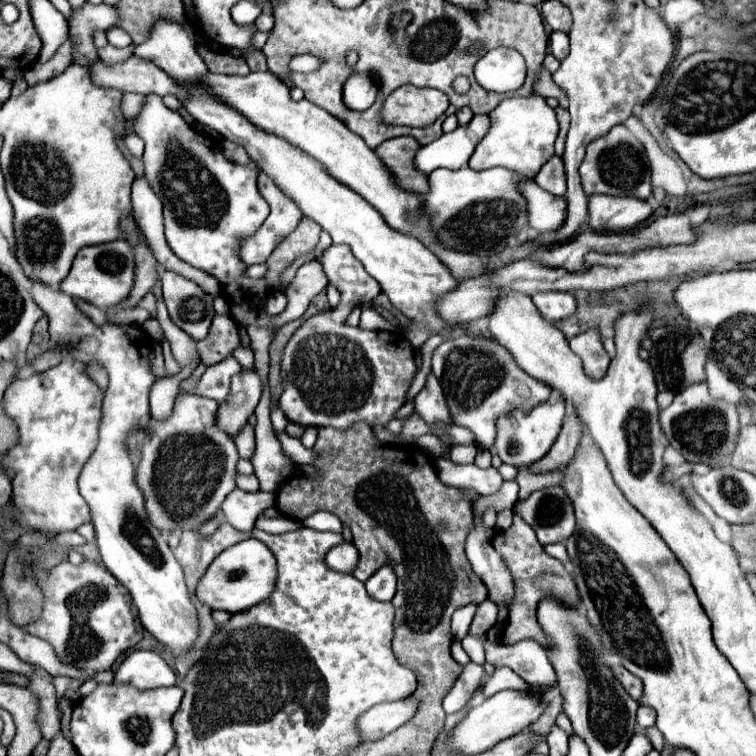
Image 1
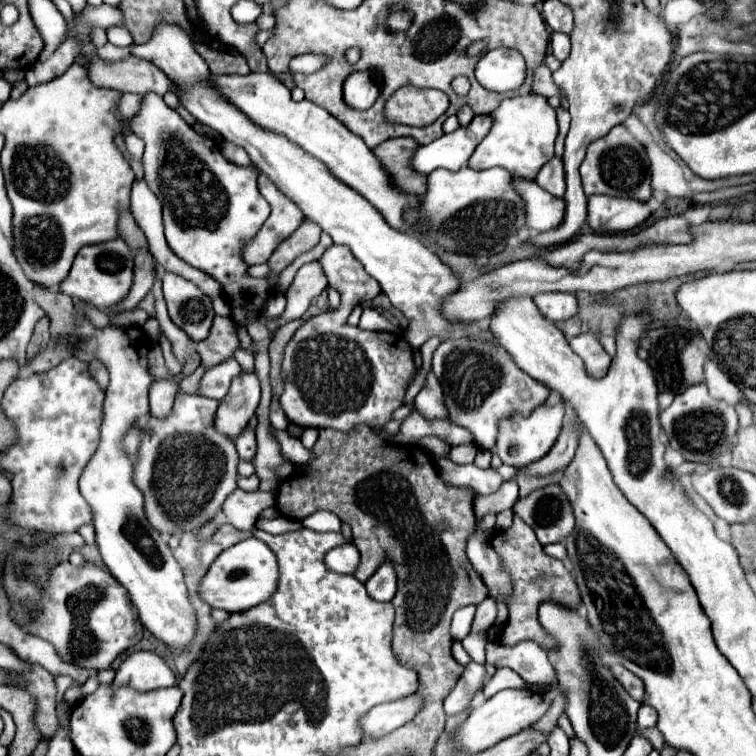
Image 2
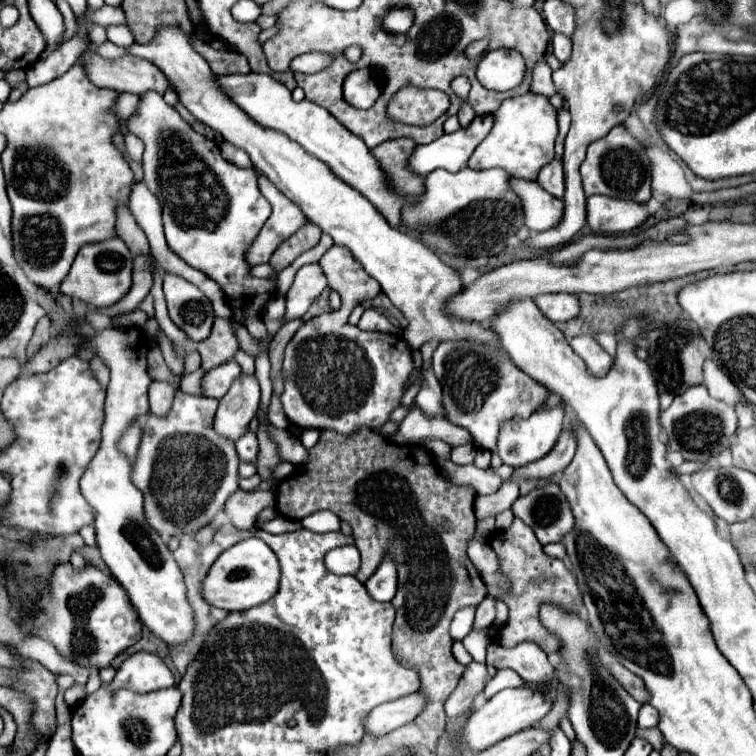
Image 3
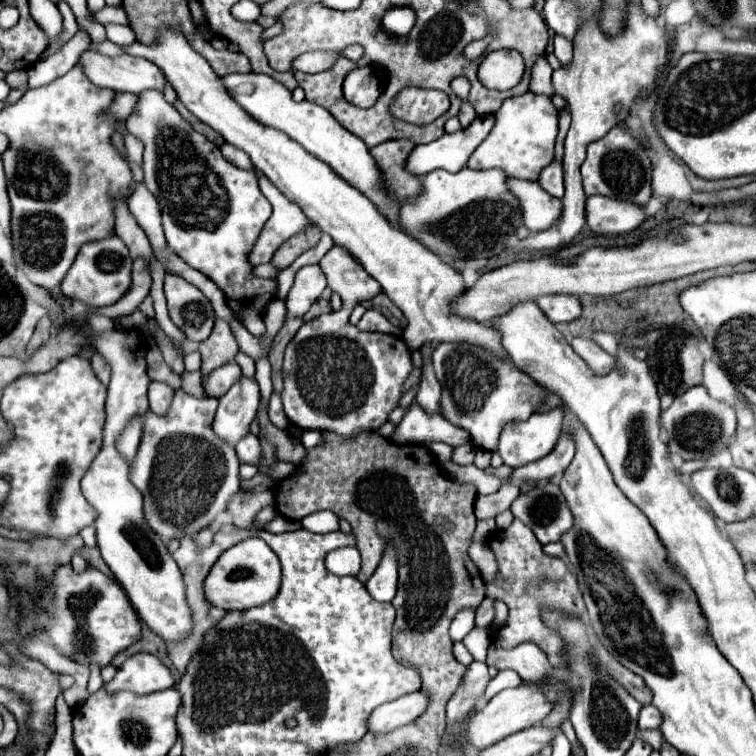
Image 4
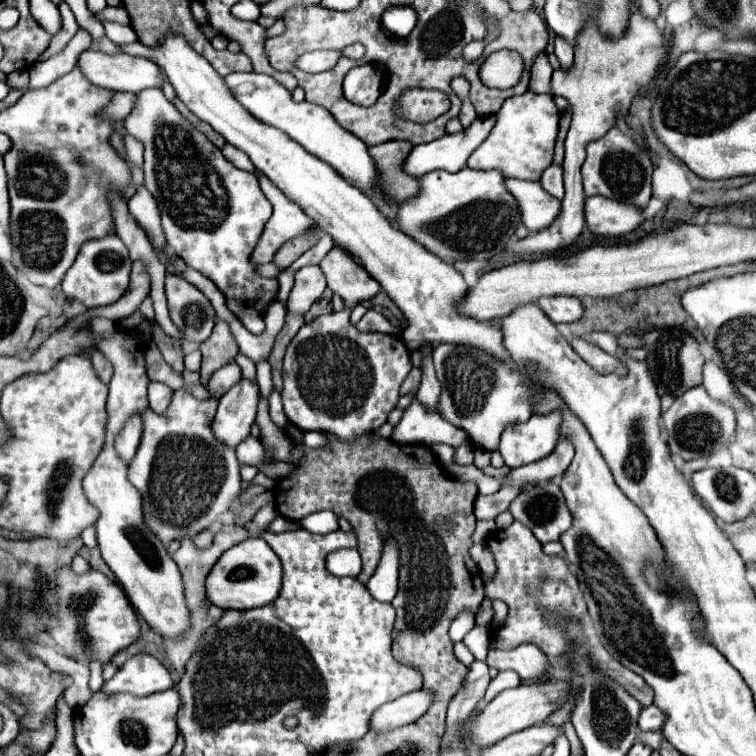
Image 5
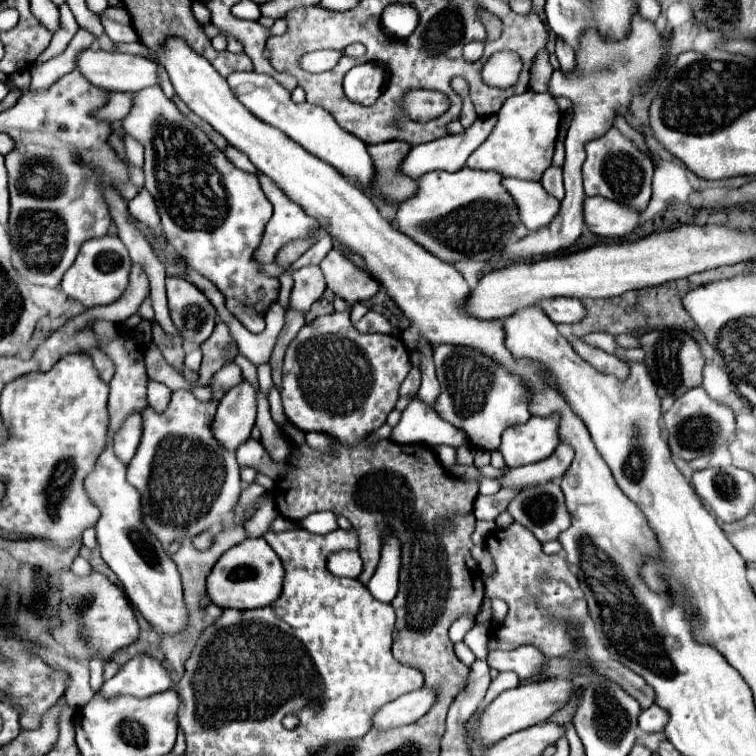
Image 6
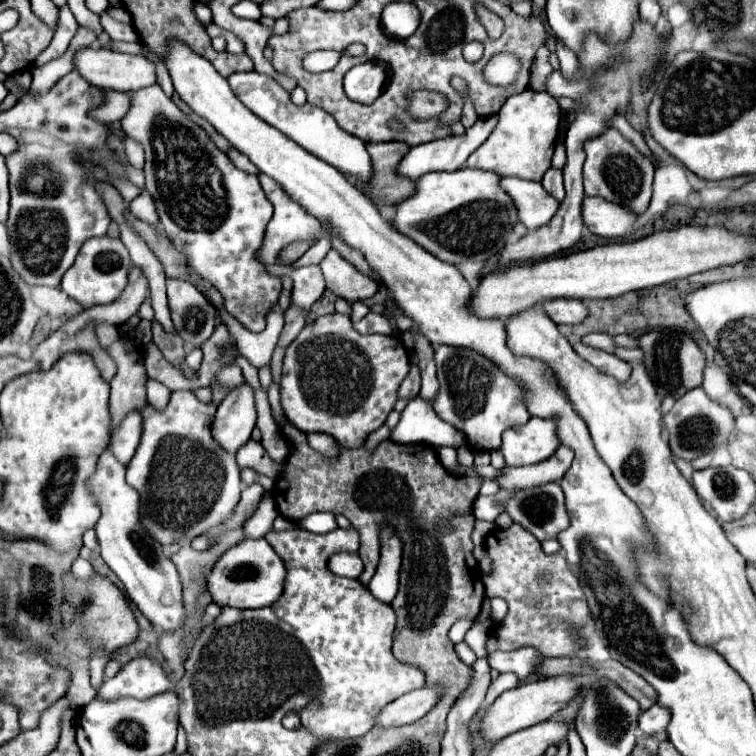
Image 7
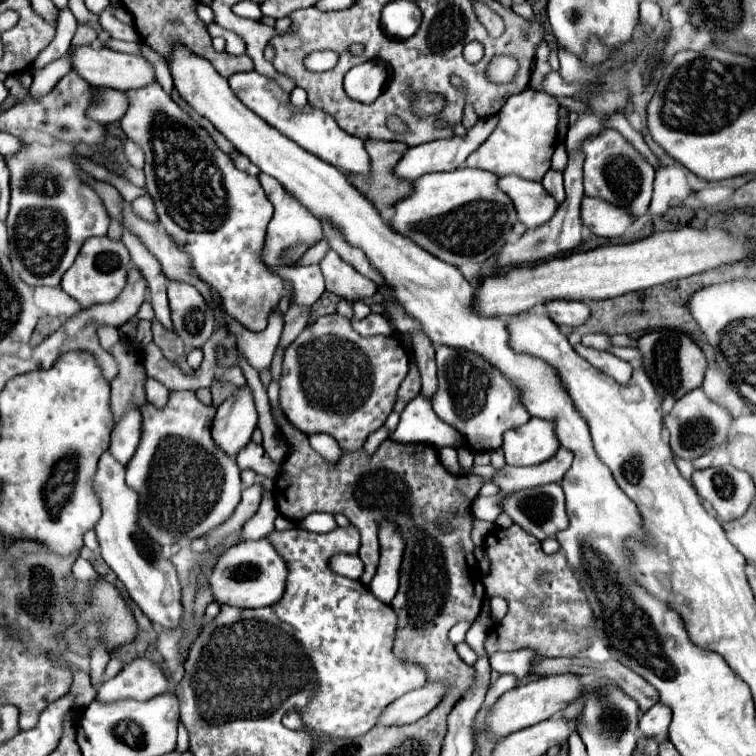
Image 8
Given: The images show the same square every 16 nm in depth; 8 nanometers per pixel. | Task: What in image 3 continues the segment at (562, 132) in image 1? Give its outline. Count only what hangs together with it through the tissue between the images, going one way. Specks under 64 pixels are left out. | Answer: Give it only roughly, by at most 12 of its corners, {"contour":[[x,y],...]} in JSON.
{"contour":[[558,110],[556,158],[562,160],[570,128],[568,110]]}

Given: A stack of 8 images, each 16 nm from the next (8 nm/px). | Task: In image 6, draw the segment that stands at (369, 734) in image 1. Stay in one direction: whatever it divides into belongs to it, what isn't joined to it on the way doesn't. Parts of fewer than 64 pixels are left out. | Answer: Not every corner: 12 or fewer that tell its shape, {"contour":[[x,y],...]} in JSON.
{"contour":[[426,686],[376,712],[374,726],[388,730],[420,720],[436,702]]}

